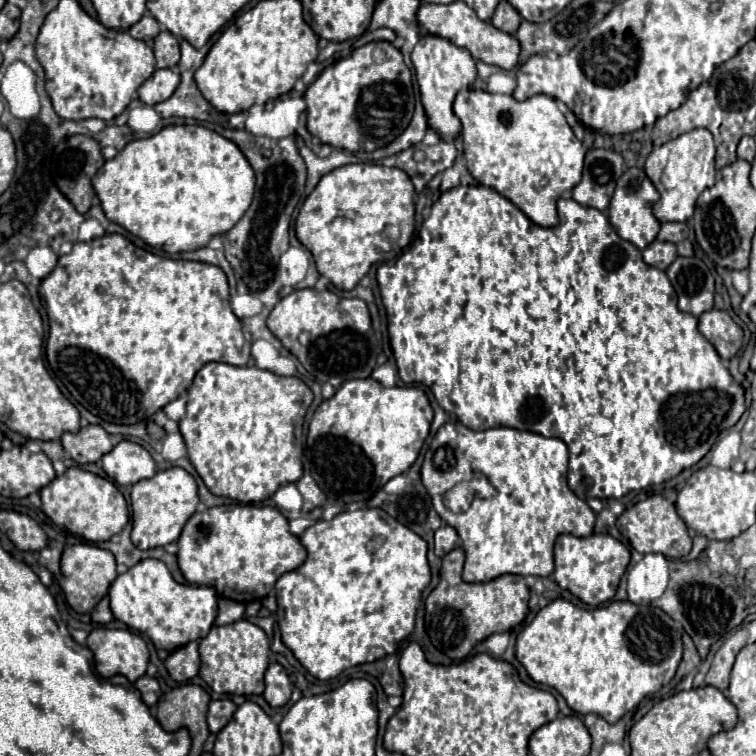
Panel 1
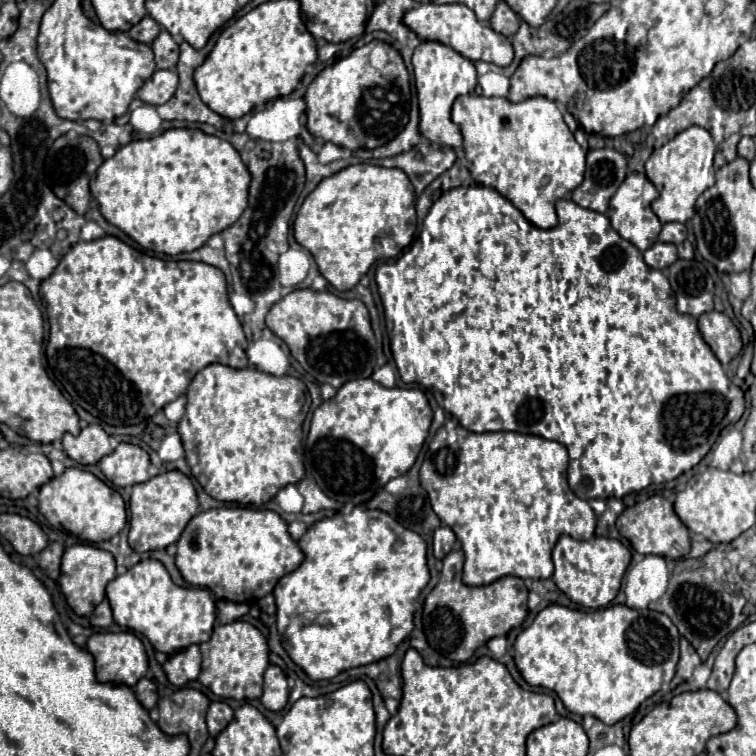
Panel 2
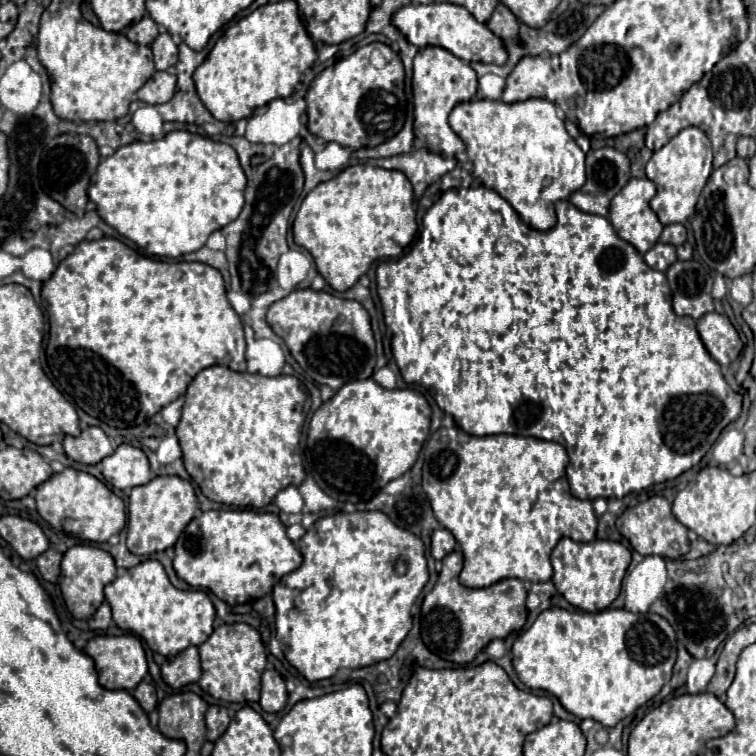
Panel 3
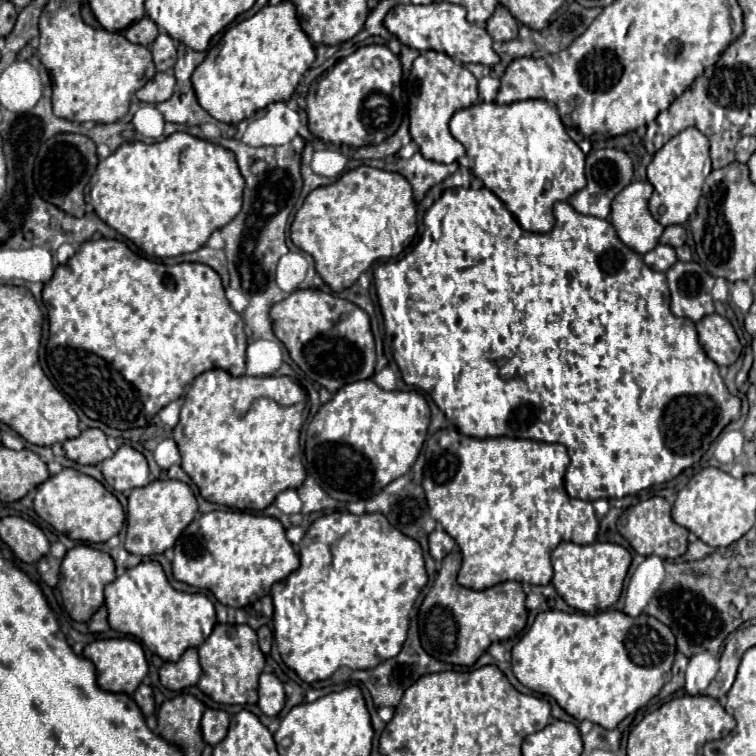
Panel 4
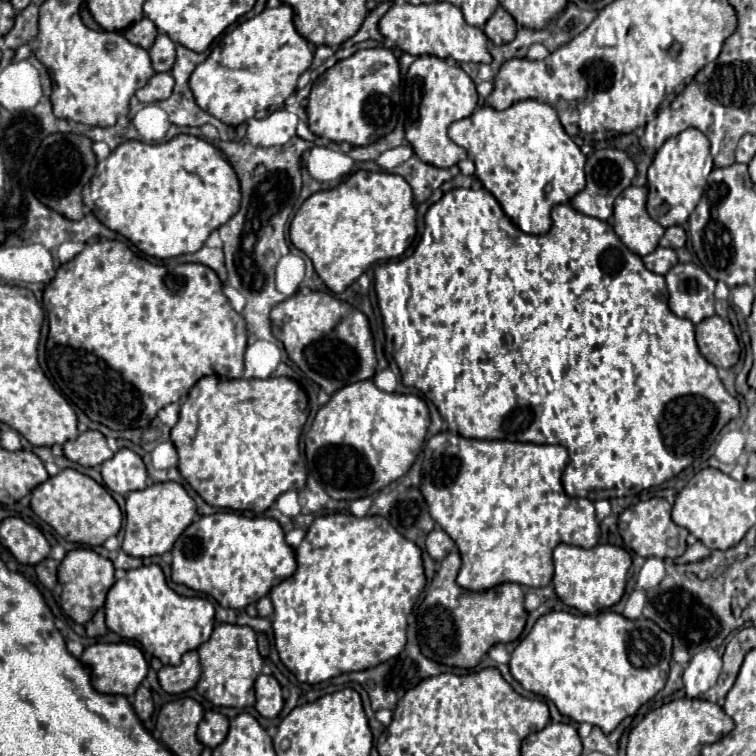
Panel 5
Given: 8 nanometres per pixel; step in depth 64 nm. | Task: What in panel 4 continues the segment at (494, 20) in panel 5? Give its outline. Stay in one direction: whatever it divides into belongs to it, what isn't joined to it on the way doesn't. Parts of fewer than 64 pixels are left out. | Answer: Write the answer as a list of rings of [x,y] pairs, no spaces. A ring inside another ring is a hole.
[[[500,4],[496,8],[496,12],[492,14],[492,18],[486,22],[486,30],[488,34],[496,40],[496,42],[504,42],[504,40],[512,40],[518,36],[518,22],[516,18]]]

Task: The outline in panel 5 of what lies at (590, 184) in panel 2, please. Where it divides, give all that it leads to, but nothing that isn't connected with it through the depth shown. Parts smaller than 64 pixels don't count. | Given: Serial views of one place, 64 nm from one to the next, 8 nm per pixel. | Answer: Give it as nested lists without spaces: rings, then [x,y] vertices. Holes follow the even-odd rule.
[[[616,148],[596,150],[596,152],[588,154],[588,160],[586,160],[586,188],[570,200],[570,206],[586,216],[594,216],[598,220],[608,220],[612,216],[612,204],[614,204],[616,196],[632,184],[634,176],[636,176],[636,166],[628,158],[626,152],[616,150]]]

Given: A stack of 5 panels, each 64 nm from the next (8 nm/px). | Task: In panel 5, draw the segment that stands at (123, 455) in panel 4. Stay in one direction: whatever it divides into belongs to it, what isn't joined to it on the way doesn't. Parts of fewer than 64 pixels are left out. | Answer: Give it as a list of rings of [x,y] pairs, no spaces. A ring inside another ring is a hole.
[[[122,448],[110,460],[106,460],[100,466],[100,474],[104,478],[106,488],[118,494],[142,490],[146,488],[148,480],[148,472],[142,458],[130,448]]]

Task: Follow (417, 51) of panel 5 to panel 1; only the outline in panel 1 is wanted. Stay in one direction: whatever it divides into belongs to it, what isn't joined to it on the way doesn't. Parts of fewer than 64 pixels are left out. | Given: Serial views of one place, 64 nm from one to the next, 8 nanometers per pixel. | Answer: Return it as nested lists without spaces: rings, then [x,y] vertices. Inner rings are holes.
[[[450,2],[450,4],[422,4],[418,10],[418,22],[426,26],[430,34],[442,36],[446,40],[452,40],[456,46],[468,48],[474,60],[486,58],[486,64],[498,66],[502,70],[512,70],[518,64],[520,54],[520,42],[514,34],[506,34],[498,28],[494,28],[490,22],[482,22],[476,12],[464,4],[464,2]]]

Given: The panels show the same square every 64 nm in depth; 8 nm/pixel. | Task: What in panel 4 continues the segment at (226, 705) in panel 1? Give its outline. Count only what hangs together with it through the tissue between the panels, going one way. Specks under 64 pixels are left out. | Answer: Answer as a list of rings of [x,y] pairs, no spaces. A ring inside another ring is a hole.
[[[208,708],[202,716],[202,734],[204,740],[208,744],[218,744],[226,732],[228,732],[228,724],[230,724],[230,716],[224,710],[216,710],[216,708]]]

